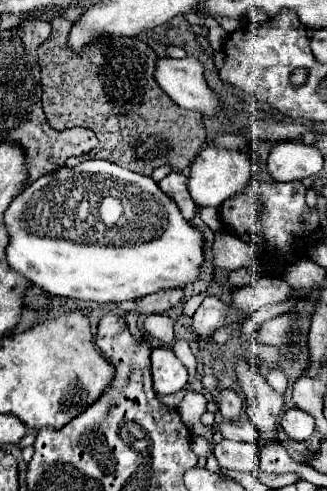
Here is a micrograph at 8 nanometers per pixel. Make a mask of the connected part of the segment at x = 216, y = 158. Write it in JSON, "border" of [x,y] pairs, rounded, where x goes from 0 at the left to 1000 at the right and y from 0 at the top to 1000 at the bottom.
{"border":[[[636,297],[612,305],[612,314],[593,322],[581,334],[581,358],[575,358],[575,387],[593,403],[593,411],[618,420],[654,420],[667,424],[697,399],[740,391],[752,375],[771,367],[783,342],[783,326],[765,322],[758,314],[740,314],[728,305],[667,305],[654,297]]]}

